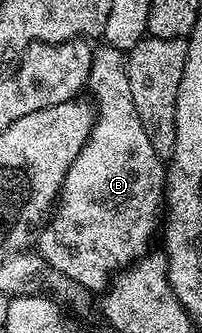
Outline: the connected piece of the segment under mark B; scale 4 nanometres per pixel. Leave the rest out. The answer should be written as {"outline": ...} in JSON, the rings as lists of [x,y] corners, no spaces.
{"outline":[[[101,44],[94,49],[87,87],[88,93],[93,93],[93,127],[81,151],[67,168],[51,217],[40,227],[35,238],[35,250],[44,265],[50,271],[67,276],[86,291],[104,291],[114,275],[150,253],[149,241],[156,230],[158,233],[159,219],[163,214],[167,166],[155,148],[151,148],[139,112],[135,112],[135,100],[131,100],[131,84],[125,71],[126,61],[126,55],[114,46]]]}

